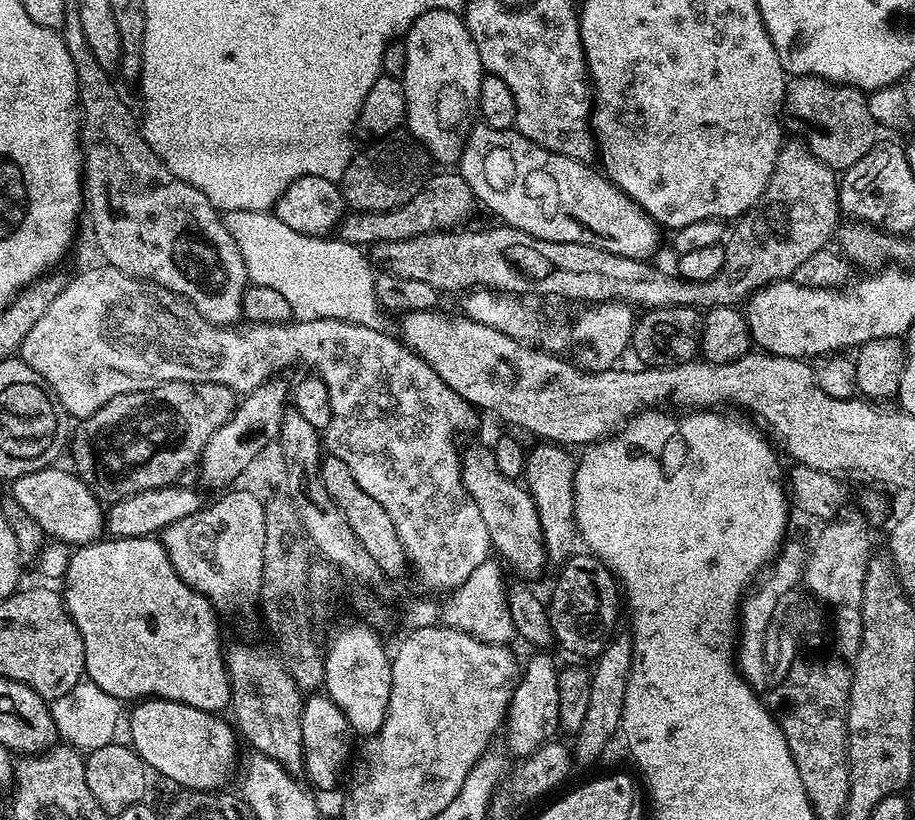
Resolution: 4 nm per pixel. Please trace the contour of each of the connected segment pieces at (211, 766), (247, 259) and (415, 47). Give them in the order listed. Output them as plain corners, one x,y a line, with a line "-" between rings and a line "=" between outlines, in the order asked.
145,698
133,708
136,709
132,712
130,744
153,773
161,772
166,779
180,784
176,786
181,789
197,792
217,790
227,782
236,760
238,740
231,723
220,720
224,718
219,715
173,700
=
271,211
229,212
223,221
242,254
249,281
278,290
290,302
297,321
348,320
371,328
381,323
382,312
376,298
377,273
357,245
290,230
=
444,8
423,12
402,40
405,60
402,79
408,107
406,128
412,131
414,139
428,144
433,158
444,164
459,161
480,99
480,84
486,75
468,25
458,17
456,12

